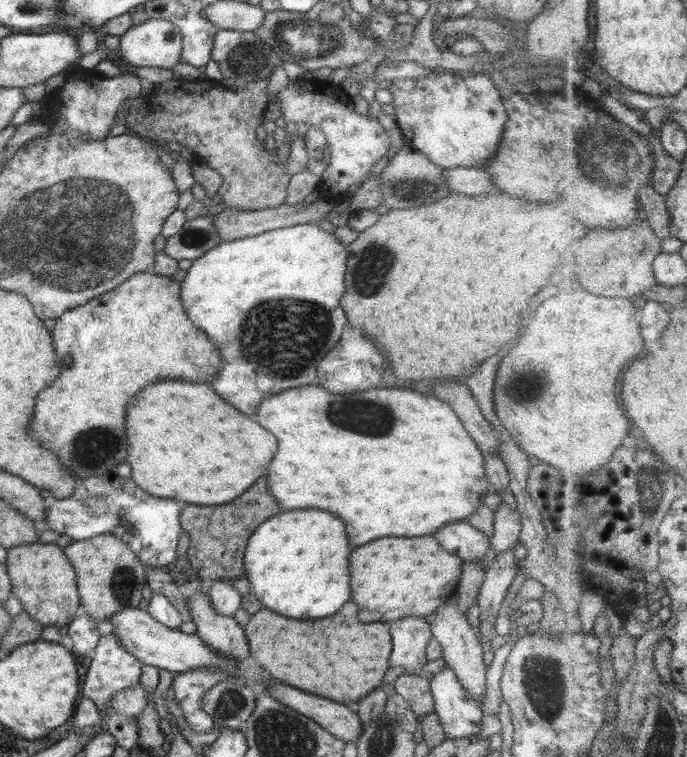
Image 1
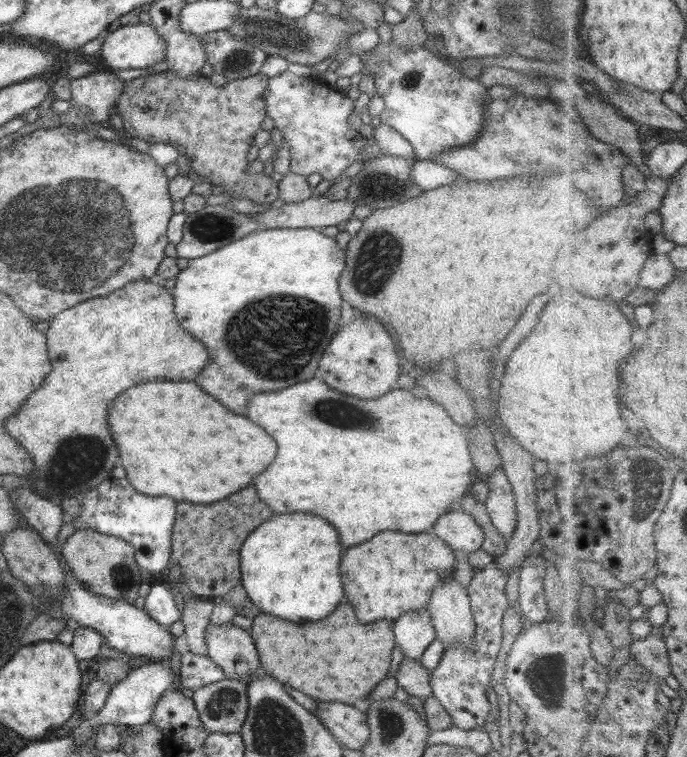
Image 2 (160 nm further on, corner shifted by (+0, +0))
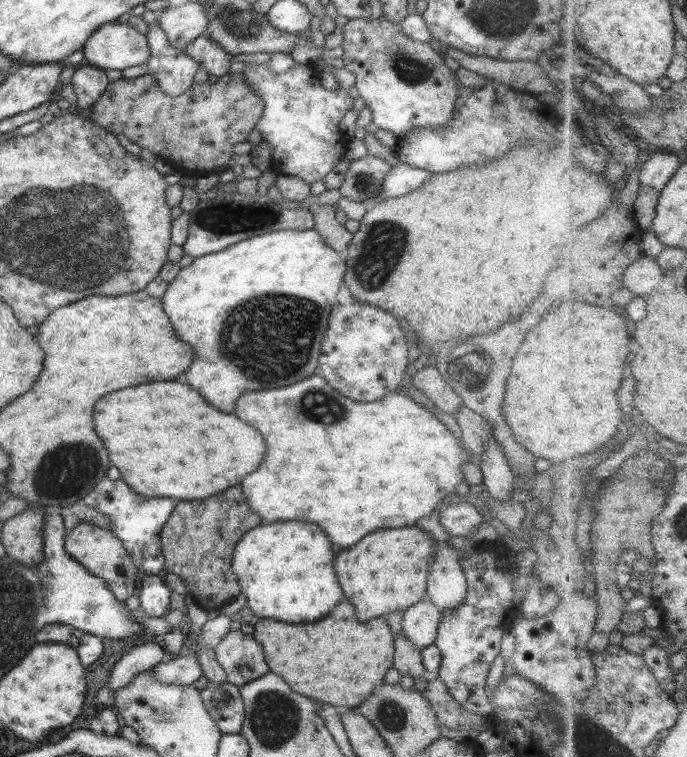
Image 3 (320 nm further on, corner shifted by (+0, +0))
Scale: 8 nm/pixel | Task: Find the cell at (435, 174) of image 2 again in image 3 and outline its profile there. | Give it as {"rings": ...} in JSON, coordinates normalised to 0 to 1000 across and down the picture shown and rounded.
{"rings":[[[578,217],[566,223],[566,227],[557,232],[553,248],[553,262],[579,260],[608,246],[626,231],[611,222],[601,222],[594,217]]]}

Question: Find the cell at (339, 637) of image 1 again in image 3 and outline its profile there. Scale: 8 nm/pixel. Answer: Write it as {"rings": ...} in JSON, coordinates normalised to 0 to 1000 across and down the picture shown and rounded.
{"rings":[[[491,798],[470,819],[453,824],[409,824],[380,816],[371,824],[368,843],[380,851],[392,885],[406,890],[426,914],[485,933],[520,933],[528,927],[557,901],[572,875],[566,827],[557,816],[523,824],[511,798]]]}

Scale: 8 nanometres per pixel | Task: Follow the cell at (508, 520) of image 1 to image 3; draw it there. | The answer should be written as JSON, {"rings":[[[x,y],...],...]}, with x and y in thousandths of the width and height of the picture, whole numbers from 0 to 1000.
{"rings":[[[718,569],[705,587],[696,612],[702,624],[702,638],[713,655],[725,662],[744,659],[742,650],[750,642],[750,626],[742,620],[734,597],[729,597]]]}

